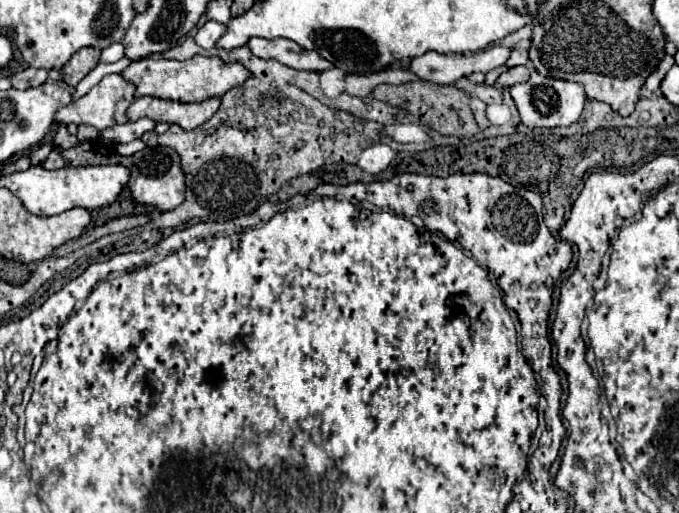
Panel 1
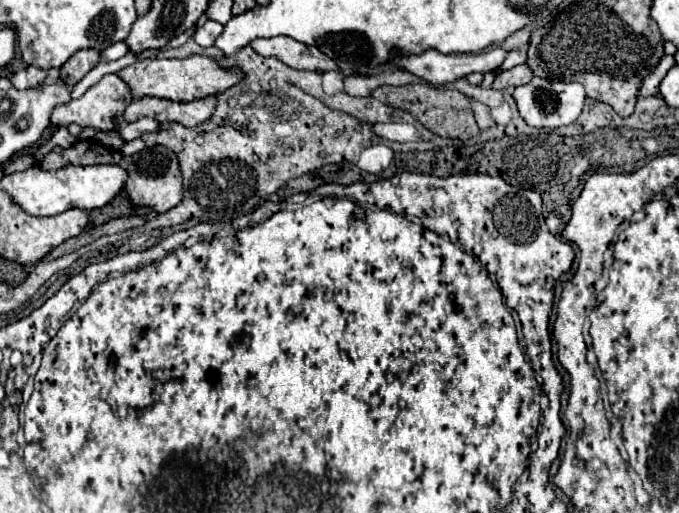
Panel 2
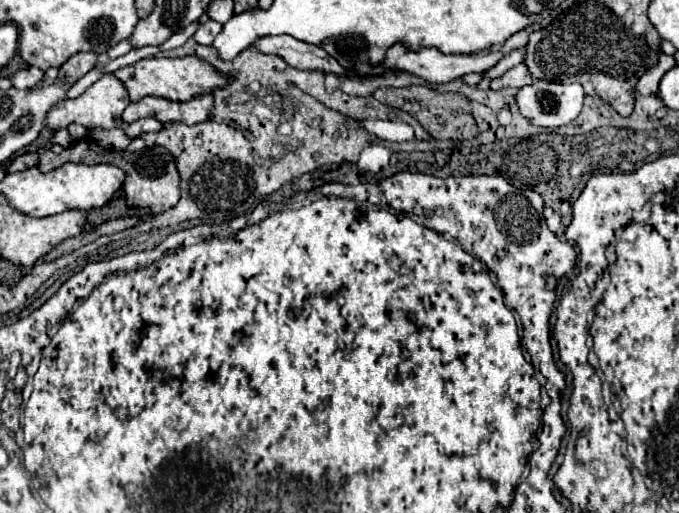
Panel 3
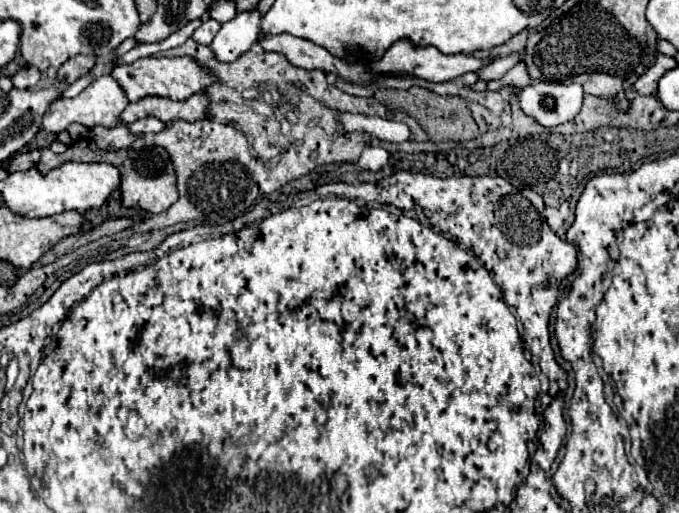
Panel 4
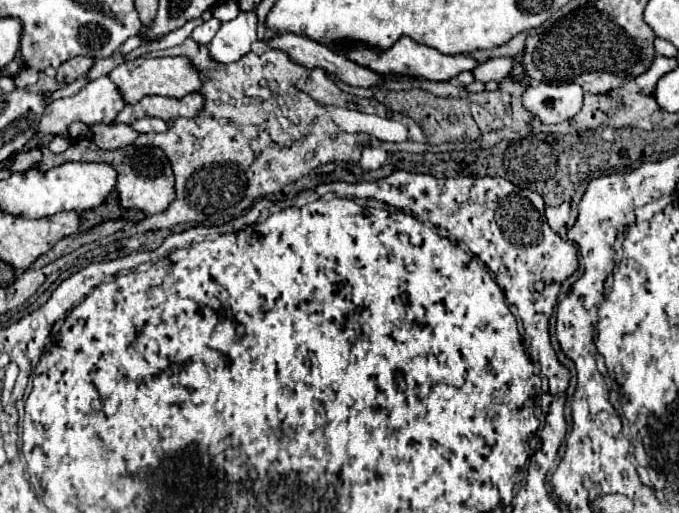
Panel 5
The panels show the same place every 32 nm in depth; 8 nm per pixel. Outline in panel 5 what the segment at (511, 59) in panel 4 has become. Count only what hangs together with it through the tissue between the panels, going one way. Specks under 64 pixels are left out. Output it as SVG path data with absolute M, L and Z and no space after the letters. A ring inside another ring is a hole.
M488 58L486 62L478 64L472 74L480 82L490 82L496 80L500 82L504 76L508 76L512 70L512 60L510 58Z

